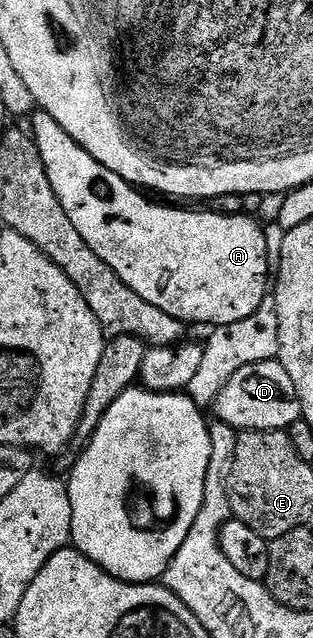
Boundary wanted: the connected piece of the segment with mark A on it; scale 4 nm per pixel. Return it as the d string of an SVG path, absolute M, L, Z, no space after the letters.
M38 111L33 114L32 118L34 120L34 142L38 145L40 155L46 164L46 174L52 183L52 189L56 191L56 197L60 199L68 219L72 219L72 227L76 227L76 231L80 231L84 243L88 243L88 247L92 247L92 251L96 251L96 255L100 255L100 259L104 259L104 263L108 263L108 267L112 267L112 271L116 271L116 275L120 275L120 279L124 279L124 283L128 287L132 287L132 291L136 291L136 295L140 295L140 299L144 299L144 303L152 303L152 307L160 307L160 311L168 311L168 315L172 315L177 321L183 323L195 321L198 325L210 325L209 327L240 323L240 319L248 319L248 315L252 315L252 311L256 311L256 307L260 307L260 303L268 295L268 286L272 281L272 249L266 246L266 233L257 225L258 221L253 216L239 215L237 212L193 213L190 209L173 209L170 205L157 205L156 202L149 201L145 197L145 195L147 196L145 192L139 191L123 177L108 171L108 167L104 167L96 159L92 159L92 155L88 155L88 151L84 151L84 147L76 144L72 135L68 135L68 131L64 131L64 127L60 127L60 123L56 123L56 119L52 119L52 115Z

